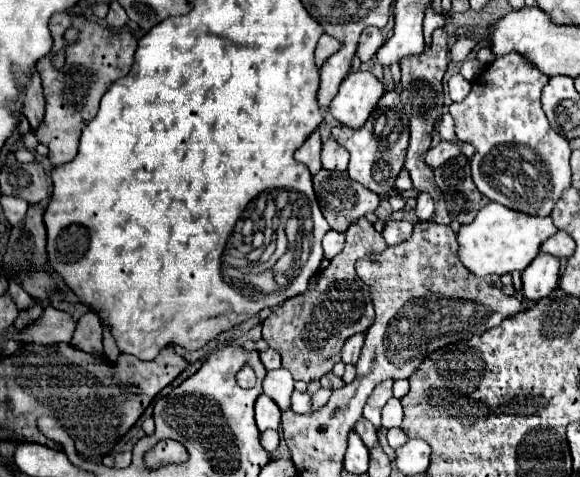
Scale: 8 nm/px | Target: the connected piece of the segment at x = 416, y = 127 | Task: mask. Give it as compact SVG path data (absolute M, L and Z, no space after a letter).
M437 28L433 32L431 46L423 54L419 54L415 58L405 58L405 62L399 62L399 66L401 66L401 102L403 102L403 112L409 118L409 130L411 130L405 168L411 174L415 190L427 192L427 194L433 196L437 208L435 208L435 218L431 218L431 220L439 222L439 224L449 224L451 216L449 216L449 212L445 208L443 194L435 186L433 170L425 164L425 154L427 154L427 150L431 146L431 132L433 132L433 128L439 122L441 112L443 112L443 86L441 86L441 80L443 80L443 74L445 74L447 64L449 64L447 38L449 38L449 34L443 28Z

